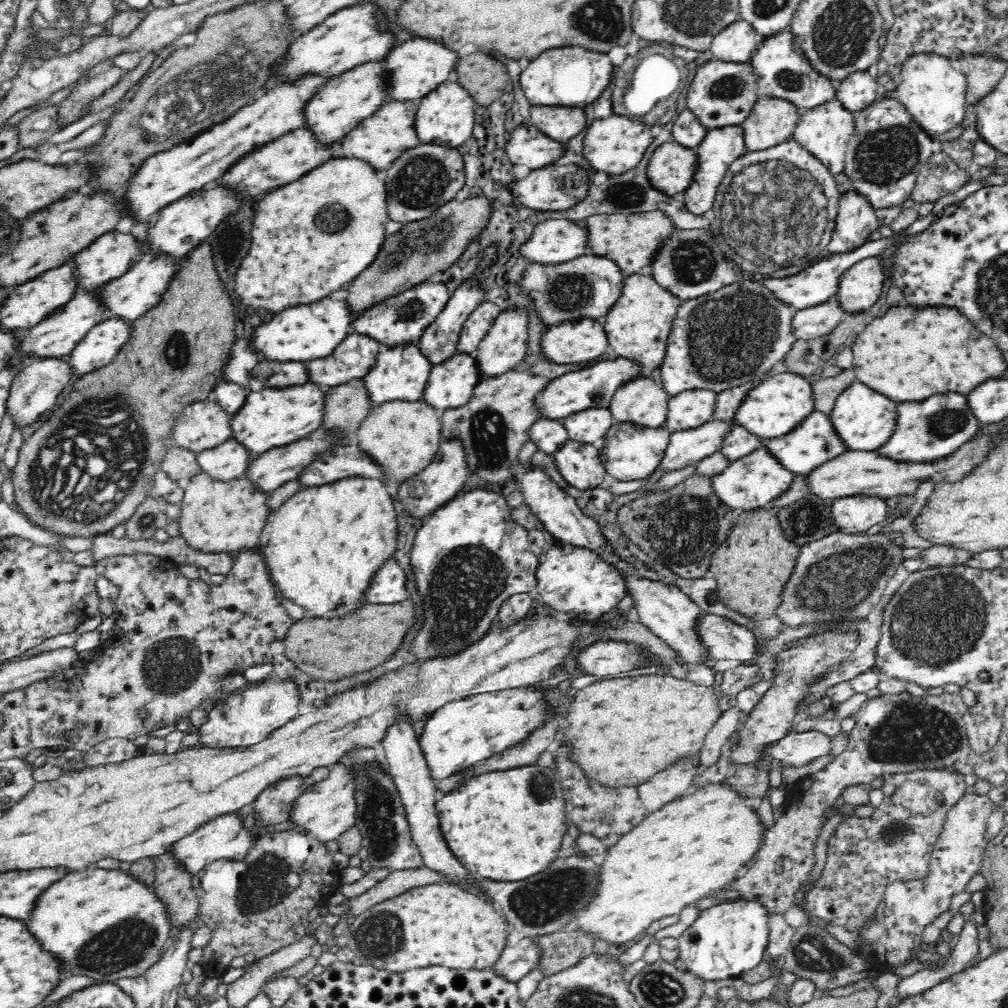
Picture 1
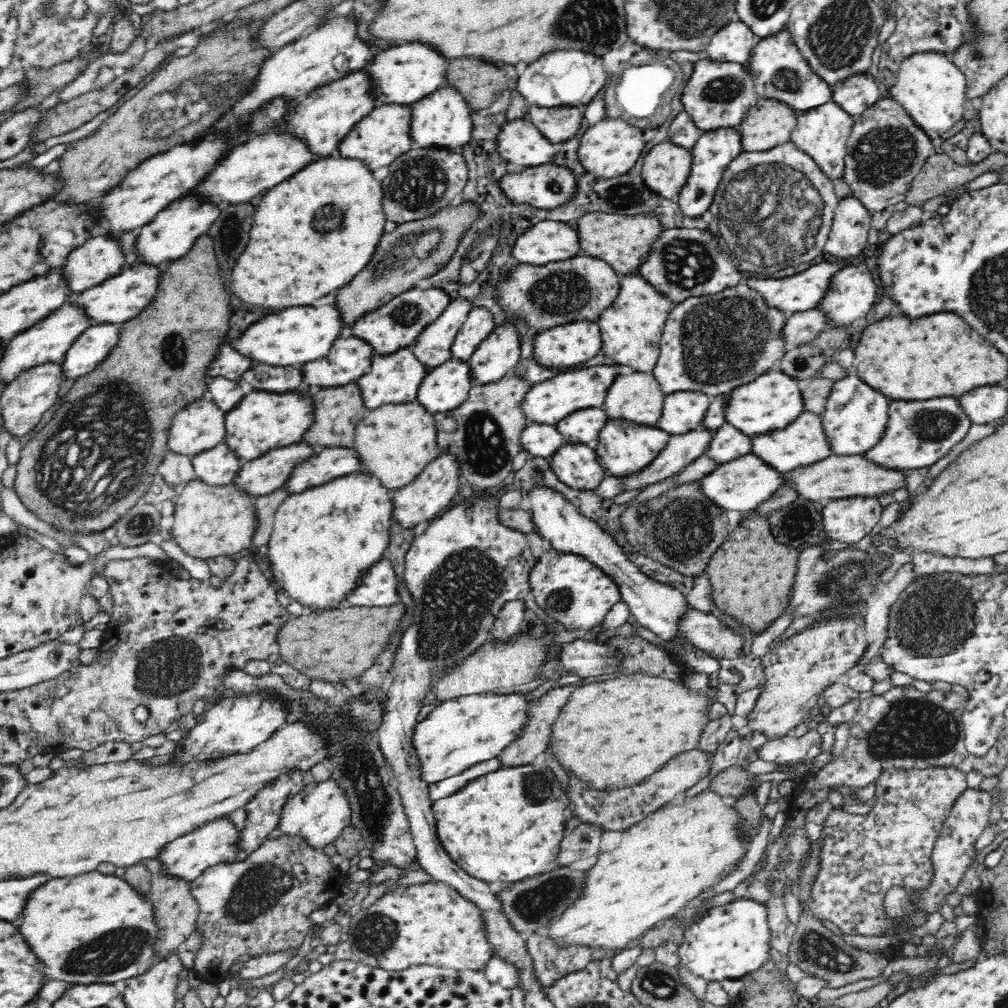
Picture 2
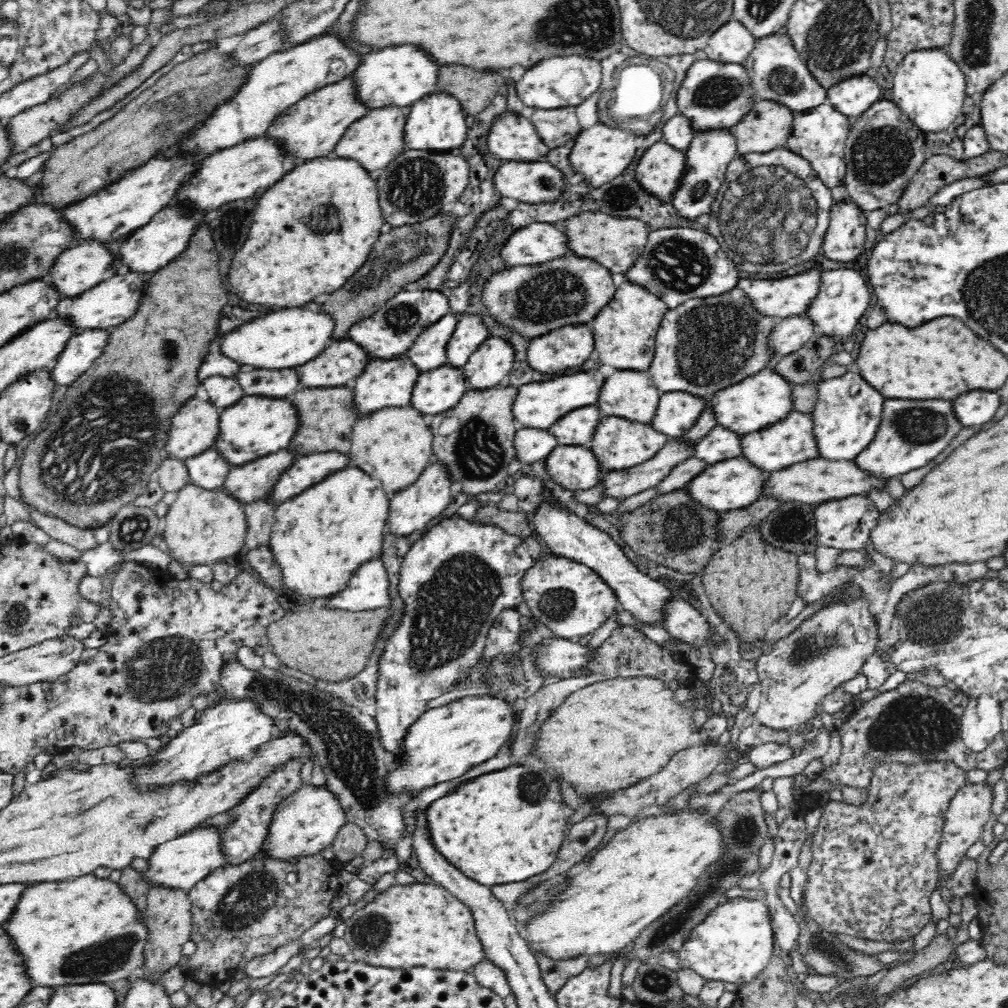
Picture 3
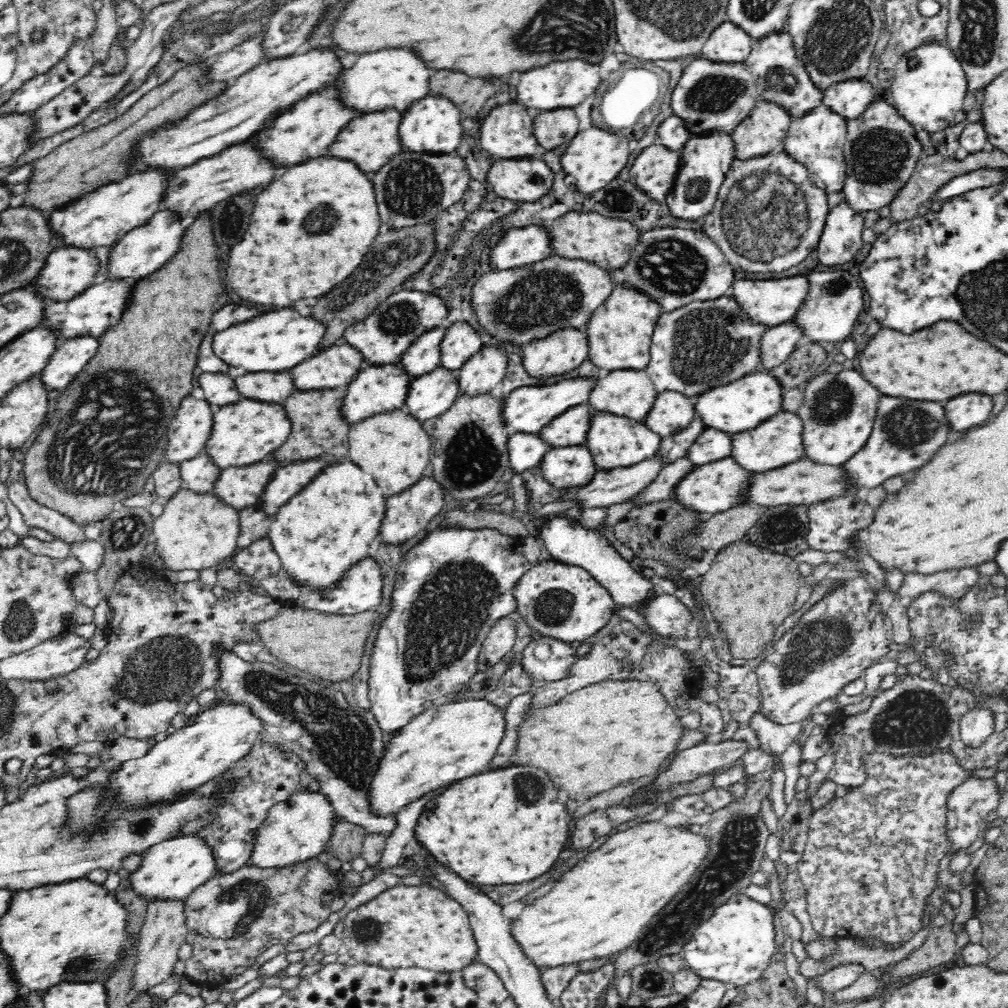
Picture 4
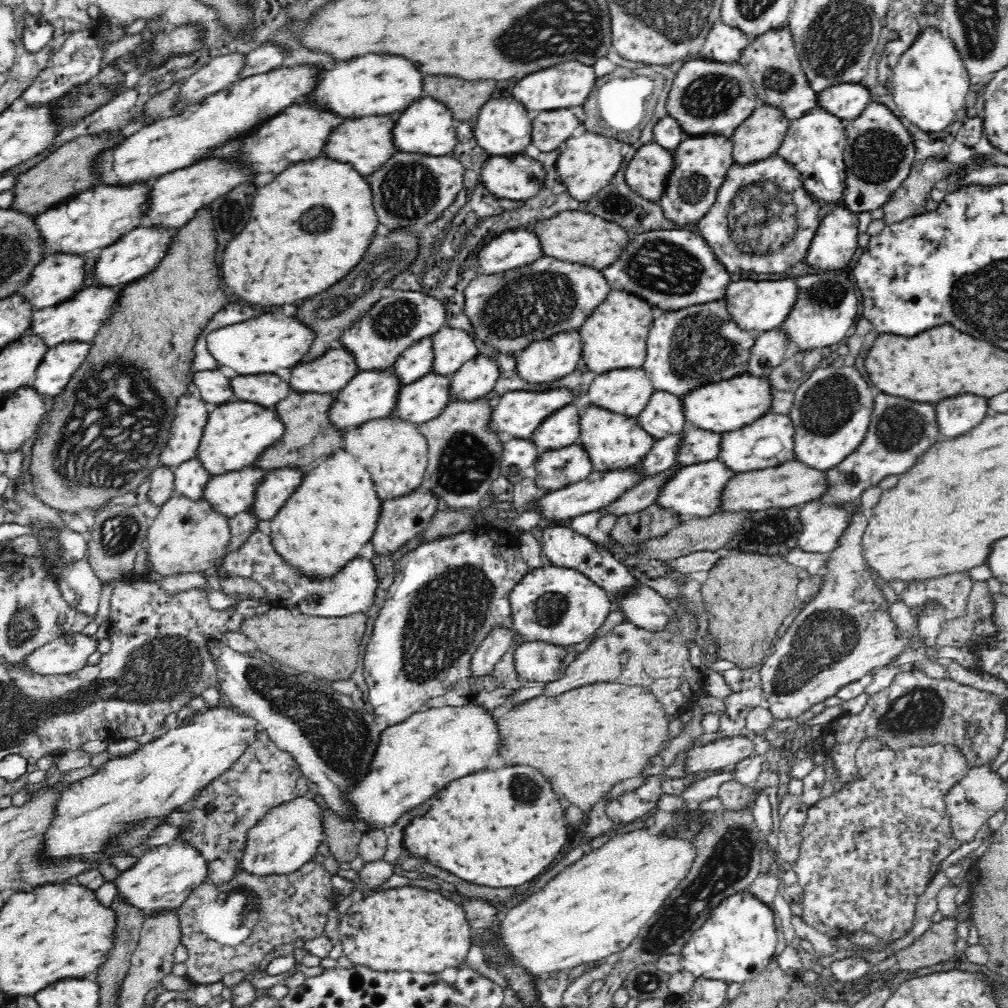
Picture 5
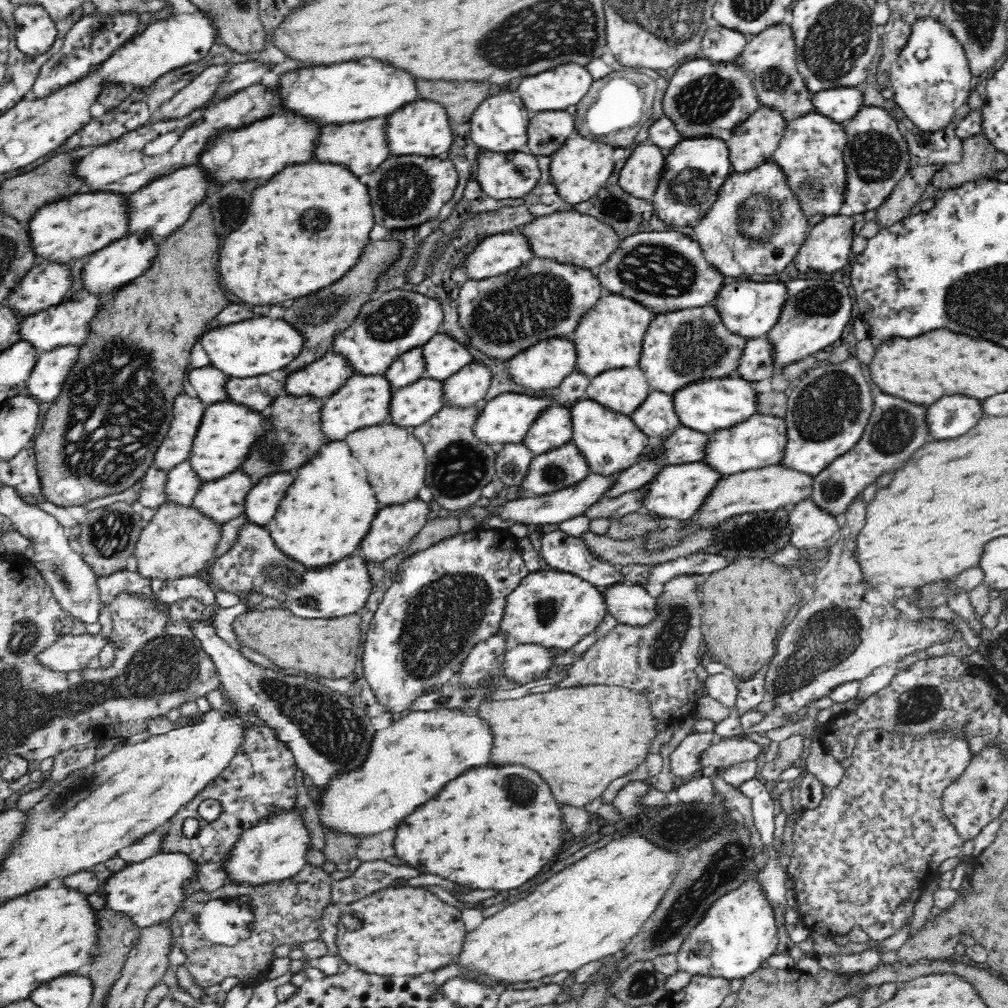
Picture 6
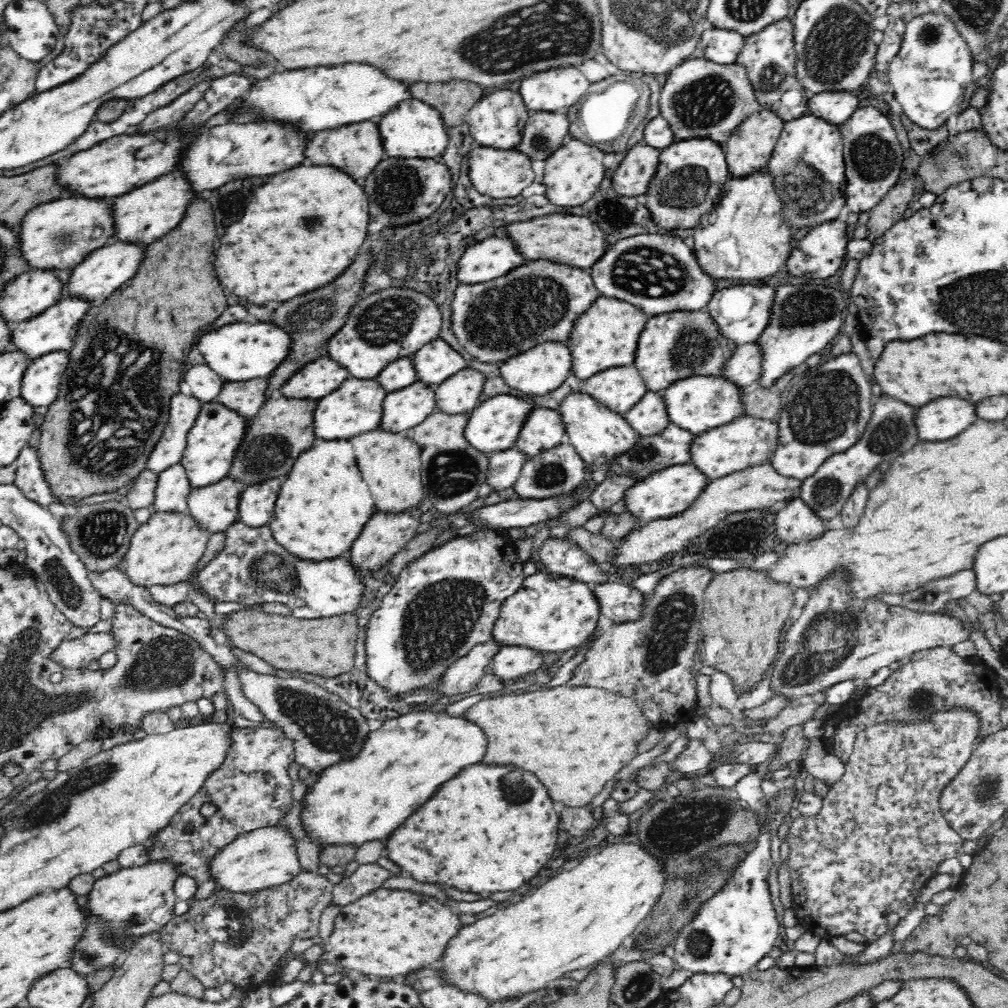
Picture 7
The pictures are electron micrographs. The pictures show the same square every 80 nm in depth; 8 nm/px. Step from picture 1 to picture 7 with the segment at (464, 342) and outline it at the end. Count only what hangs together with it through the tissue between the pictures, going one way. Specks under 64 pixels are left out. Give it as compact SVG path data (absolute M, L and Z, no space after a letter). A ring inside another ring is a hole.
M440 336L426 343L414 356L418 379L436 386L469 366L466 358Z

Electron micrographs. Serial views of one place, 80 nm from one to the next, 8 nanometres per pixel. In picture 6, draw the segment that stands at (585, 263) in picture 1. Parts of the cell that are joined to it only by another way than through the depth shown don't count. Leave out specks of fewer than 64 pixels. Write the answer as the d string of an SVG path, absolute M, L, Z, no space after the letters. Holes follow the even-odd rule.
M535 257L506 274L468 280L460 290L458 314L470 346L492 359L511 359L540 341L574 333L584 314L603 296L595 271Z

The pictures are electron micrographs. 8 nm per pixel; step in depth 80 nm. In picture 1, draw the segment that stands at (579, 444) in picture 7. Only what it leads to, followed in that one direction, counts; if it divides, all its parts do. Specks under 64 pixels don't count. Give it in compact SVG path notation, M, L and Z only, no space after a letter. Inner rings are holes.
M630 422L615 423L604 436L604 444L600 450L605 470L620 482L650 478L660 467L671 433L666 426L656 429Z

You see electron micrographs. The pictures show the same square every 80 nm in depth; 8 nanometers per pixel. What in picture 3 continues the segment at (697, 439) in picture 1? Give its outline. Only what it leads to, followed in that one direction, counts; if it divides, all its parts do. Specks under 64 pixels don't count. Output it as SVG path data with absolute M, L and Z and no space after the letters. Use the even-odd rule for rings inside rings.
M671 437L658 451L658 454L644 462L644 464L634 466L634 468L628 470L604 472L601 481L602 486L605 488L603 490L603 496L618 497L618 499L624 500L624 498L632 496L641 490L660 484L676 468L676 464L680 464L680 462L694 457L696 444L696 441L690 441L690 439L684 439L684 437Z

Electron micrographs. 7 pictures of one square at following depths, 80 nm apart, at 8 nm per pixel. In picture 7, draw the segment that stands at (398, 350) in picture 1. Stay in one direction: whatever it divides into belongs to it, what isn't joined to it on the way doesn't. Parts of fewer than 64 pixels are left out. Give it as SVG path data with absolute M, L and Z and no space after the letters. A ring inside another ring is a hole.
M348 378L328 398L322 398L320 400L320 408L314 412L314 431L316 431L316 434L320 434L316 438L319 440L320 438L326 438L326 440L346 440L346 438L352 438L355 434L380 427L380 424L382 424L382 416L384 416L384 398L386 398L388 393L378 379Z

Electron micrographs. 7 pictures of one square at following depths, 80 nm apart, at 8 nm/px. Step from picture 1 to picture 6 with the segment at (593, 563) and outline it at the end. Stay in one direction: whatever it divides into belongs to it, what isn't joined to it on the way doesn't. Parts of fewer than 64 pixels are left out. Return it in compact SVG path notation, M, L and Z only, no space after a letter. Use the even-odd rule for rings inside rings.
M537 570L529 572L518 586L507 596L506 612L500 626L500 631L511 636L518 643L538 643L550 648L567 650L578 644L587 634L590 634L604 620L608 612L608 603L604 599L601 588L584 580L580 575L561 570Z

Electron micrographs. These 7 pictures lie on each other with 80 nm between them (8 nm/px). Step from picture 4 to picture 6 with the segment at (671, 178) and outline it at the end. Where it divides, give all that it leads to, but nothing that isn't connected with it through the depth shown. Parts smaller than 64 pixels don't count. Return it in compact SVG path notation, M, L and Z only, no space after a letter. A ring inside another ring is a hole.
M652 143L638 146L618 176L620 187L636 198L652 201L664 174L664 164L666 155L659 146Z

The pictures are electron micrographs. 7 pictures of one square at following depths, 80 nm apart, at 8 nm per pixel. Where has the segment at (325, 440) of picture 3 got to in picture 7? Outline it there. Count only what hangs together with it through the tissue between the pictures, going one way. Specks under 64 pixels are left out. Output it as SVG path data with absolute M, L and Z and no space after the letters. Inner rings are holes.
M308 398L267 400L266 404L260 408L260 412L250 417L250 428L248 428L246 440L242 442L236 454L228 476L242 479L247 485L255 485L268 478L288 474L294 462L298 460L298 456L310 450L314 442L319 440L314 431L316 408L318 408L318 400L308 400Z

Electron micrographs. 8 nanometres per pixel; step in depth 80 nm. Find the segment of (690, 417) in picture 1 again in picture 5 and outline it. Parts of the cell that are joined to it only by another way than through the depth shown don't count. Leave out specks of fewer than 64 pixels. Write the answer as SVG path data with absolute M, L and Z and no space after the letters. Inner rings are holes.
M655 391L646 410L637 420L656 440L682 433L688 426L684 413L684 397L670 392Z

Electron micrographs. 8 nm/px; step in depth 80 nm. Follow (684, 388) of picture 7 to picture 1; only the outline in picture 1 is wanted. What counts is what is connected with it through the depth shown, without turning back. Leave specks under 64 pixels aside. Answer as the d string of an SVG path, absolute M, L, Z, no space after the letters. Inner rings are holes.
M787 371L762 380L762 384L756 384L756 388L750 390L742 406L736 410L734 419L761 439L775 440L794 432L815 411L814 387L809 378Z

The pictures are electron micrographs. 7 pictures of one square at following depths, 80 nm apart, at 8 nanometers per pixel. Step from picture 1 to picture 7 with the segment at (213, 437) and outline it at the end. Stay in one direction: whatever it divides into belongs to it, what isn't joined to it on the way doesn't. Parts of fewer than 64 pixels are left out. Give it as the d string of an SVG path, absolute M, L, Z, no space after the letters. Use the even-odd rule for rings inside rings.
M182 393L175 394L170 404L170 418L160 442L154 446L147 468L161 473L180 463L188 446L188 434L200 414L200 399Z

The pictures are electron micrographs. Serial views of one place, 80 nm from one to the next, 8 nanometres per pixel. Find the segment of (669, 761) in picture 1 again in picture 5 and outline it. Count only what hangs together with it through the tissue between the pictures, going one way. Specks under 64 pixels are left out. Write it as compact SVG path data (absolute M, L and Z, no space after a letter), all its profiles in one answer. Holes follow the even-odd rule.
M599 682L560 694L556 699L540 696L519 704L507 704L494 711L500 730L504 730L504 742L500 754L508 764L528 764L544 770L548 782L552 782L558 796L579 806L584 812L614 784L636 778L652 764L652 758L660 756L669 747L672 738L670 722L673 717L667 714L664 703L644 685L631 685L615 682Z

